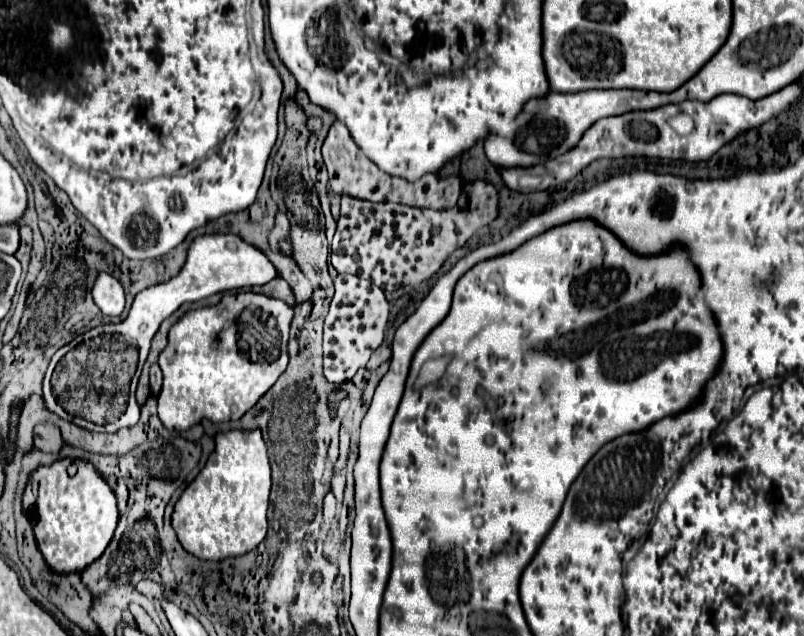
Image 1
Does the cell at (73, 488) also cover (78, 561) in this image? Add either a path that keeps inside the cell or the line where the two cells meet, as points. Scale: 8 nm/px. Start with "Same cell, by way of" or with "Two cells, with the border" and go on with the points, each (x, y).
Same cell, by way of (83, 537)

